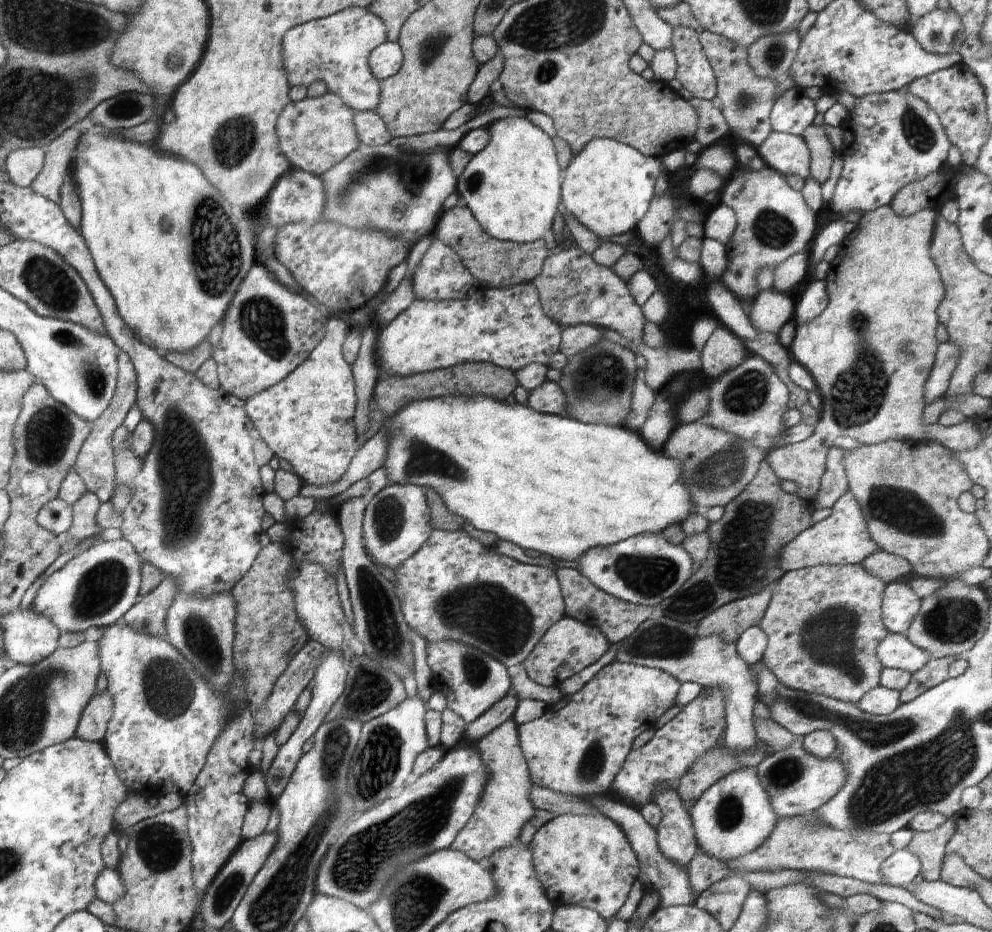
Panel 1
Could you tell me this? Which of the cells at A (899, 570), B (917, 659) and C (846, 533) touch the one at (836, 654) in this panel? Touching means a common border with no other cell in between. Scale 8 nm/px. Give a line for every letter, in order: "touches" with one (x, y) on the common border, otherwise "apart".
A: touches (874, 575)
B: touches (878, 647)
C: touches (824, 563)

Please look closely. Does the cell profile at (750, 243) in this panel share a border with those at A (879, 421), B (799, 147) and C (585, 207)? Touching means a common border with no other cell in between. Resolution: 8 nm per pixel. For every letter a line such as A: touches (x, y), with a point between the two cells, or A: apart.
A: touches (774, 267)
B: touches (771, 167)
C: apart

